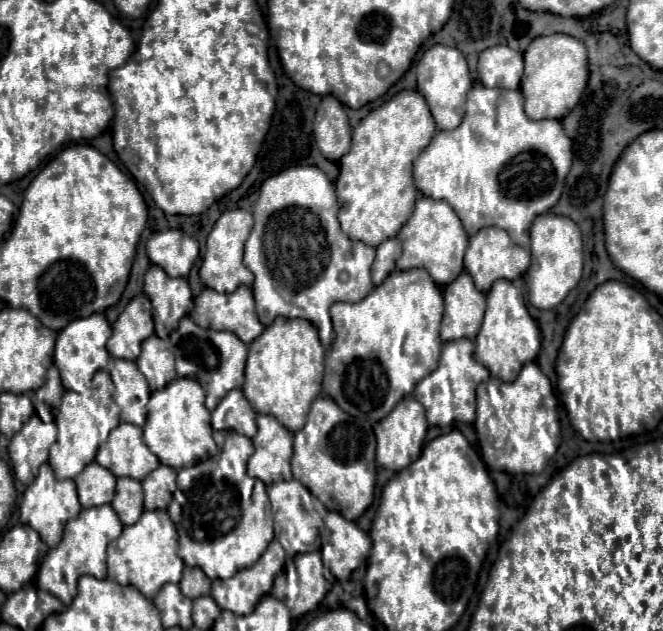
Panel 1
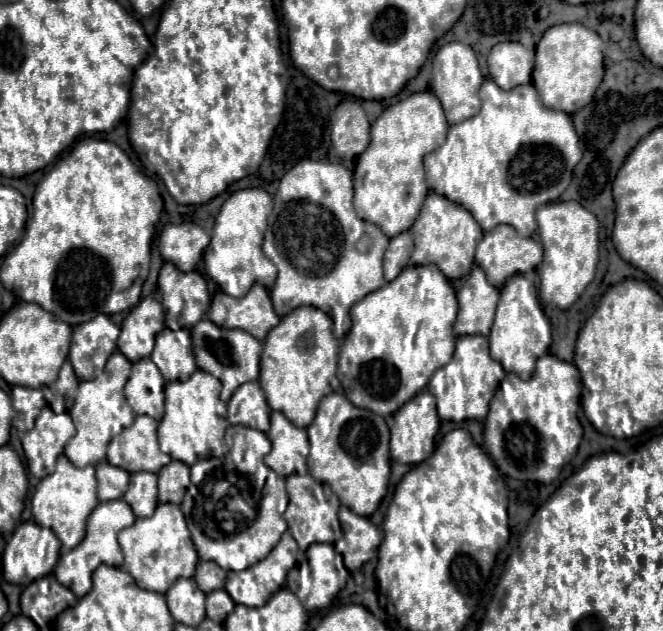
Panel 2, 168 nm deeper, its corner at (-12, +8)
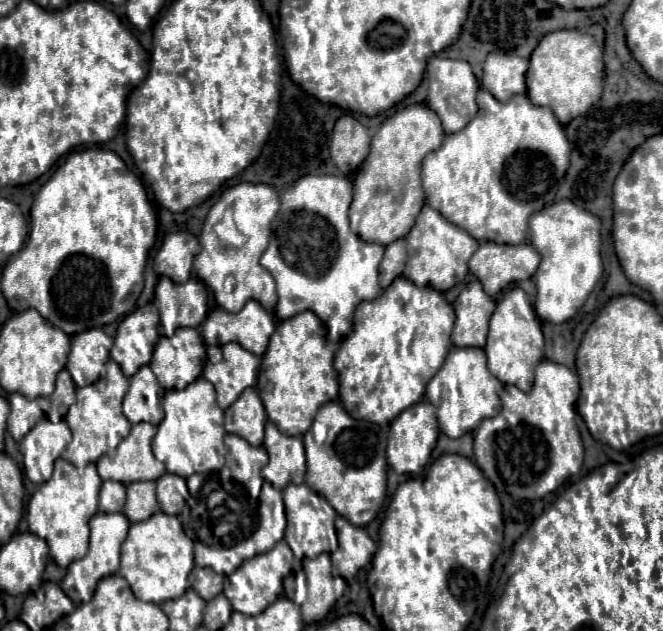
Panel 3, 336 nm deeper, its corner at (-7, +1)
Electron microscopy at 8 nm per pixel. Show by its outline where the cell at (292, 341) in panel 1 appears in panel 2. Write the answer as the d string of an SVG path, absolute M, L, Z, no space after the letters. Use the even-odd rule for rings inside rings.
M298 307L266 335L260 359L260 387L273 411L282 411L296 427L308 427L316 415L320 399L332 391L342 391L336 377L340 345L332 335L332 319L316 307Z

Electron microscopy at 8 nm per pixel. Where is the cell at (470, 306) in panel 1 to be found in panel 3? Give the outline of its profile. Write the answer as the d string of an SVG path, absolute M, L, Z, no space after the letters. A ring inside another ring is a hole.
M473 280L461 290L453 308L457 314L451 334L453 344L457 348L483 348L487 340L489 318L495 310L495 300L483 292L479 280Z

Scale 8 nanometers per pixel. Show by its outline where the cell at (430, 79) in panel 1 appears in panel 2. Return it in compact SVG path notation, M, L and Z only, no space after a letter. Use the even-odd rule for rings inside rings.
M452 41L452 43L442 45L436 51L436 55L432 59L430 91L440 99L450 125L462 123L464 119L470 119L472 115L476 115L480 111L478 89L480 89L482 81L484 81L484 77L482 77L480 67L478 67L476 53L474 53L474 49L470 45L460 43L460 41Z

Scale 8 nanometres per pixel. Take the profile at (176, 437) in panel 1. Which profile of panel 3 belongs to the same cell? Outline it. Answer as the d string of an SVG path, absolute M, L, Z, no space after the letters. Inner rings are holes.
M197 378L183 390L169 390L163 396L163 422L153 438L153 454L171 474L189 478L191 474L217 472L225 466L223 410L217 406L215 388L205 378Z

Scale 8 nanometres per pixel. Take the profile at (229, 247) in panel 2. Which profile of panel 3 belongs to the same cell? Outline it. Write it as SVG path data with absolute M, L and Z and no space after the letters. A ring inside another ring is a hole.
M241 182L237 186L231 186L223 190L219 202L215 202L205 218L205 224L201 228L199 244L201 252L195 256L195 274L213 290L217 304L235 314L235 310L243 308L243 302L255 298L257 302L263 302L267 310L275 310L277 304L277 292L275 292L275 280L267 270L261 268L259 258L269 246L269 236L271 236L271 222L275 214L279 212L279 192L269 186L269 184L251 184L251 182ZM227 208L233 208L235 214L235 224L239 232L243 232L249 240L245 242L243 248L229 248L221 246L215 234L215 224L223 218L223 212Z

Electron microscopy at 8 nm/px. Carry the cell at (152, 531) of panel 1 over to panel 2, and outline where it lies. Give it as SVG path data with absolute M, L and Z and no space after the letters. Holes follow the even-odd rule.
M160 503L156 507L154 515L138 517L134 521L134 525L126 527L118 535L118 543L124 553L122 569L128 571L142 589L164 593L178 577L194 575L194 567L198 563L198 553L192 545L186 519L184 519L180 507L174 503Z

